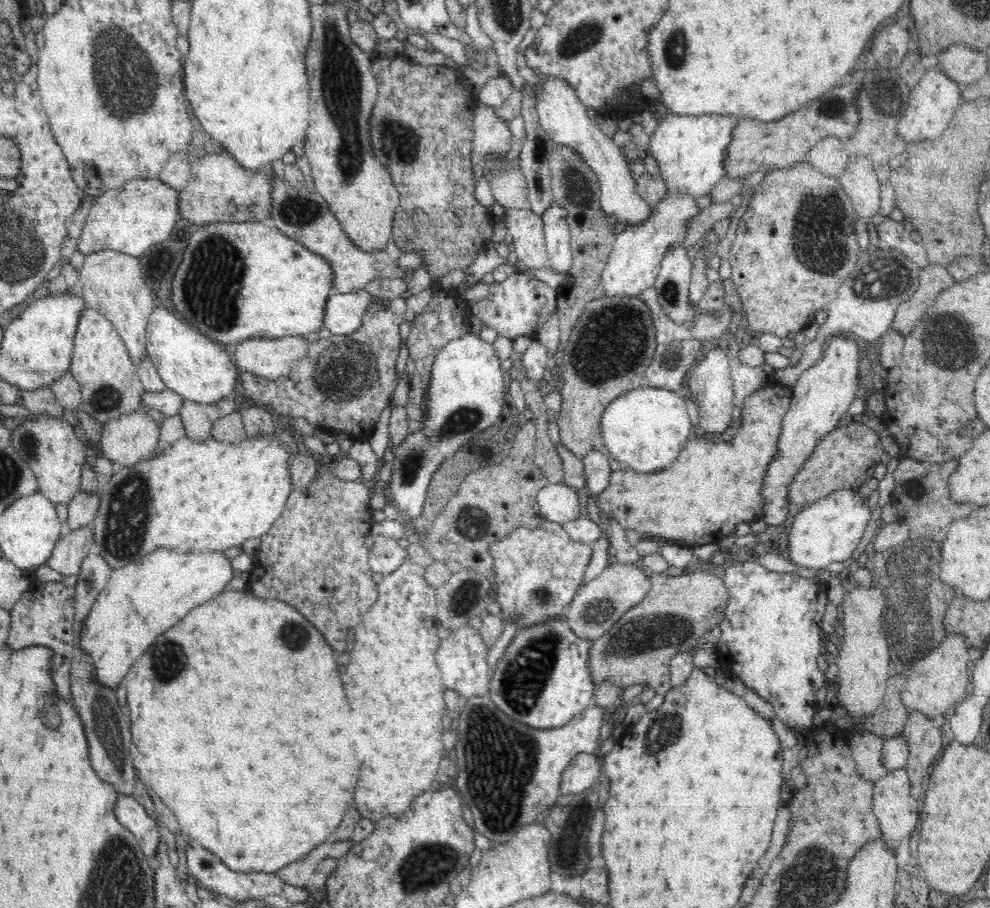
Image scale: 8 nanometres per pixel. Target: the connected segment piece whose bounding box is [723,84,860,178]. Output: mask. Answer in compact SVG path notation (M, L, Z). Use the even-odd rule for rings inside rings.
M858 84L832 88L824 96L811 100L790 115L783 116L783 119L772 120L770 123L740 119L732 130L732 137L727 146L727 155L723 162L725 176L738 178L761 170L787 169L796 163L808 162L808 151L819 140L832 136L835 140L845 142L854 132L856 122L860 120L858 110L854 106L856 90L858 90Z

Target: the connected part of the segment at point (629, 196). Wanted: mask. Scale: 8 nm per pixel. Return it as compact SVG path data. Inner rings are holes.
M548 76L536 102L539 124L554 144L572 148L595 174L593 186L600 189L600 210L612 216L618 224L627 224L628 227L650 218L653 206L637 193L636 176L630 172L630 161L625 159L622 149L600 131L593 113L576 96L574 89L563 78Z

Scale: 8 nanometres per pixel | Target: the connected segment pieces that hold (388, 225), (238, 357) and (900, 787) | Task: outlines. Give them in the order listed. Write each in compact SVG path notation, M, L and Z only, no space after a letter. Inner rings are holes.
M324 2L311 4L312 32L309 38L310 46L306 50L306 72L309 82L310 112L309 126L305 134L304 155L311 166L311 175L315 191L328 203L330 212L340 223L346 236L360 250L376 252L385 250L391 236L394 211L399 204L399 192L393 185L389 169L382 168L372 158L374 140L371 138L372 130L370 115L377 95L377 80L370 66L372 57L362 51L350 37L350 24L348 23L348 3Z
M302 335L283 336L278 339L252 338L241 341L232 347L232 361L241 370L275 380L279 376L286 376L291 371L296 360L301 356L306 356L308 348L309 343L306 337Z
M904 767L889 771L882 778L873 781L871 805L875 820L880 827L880 839L889 850L896 850L902 844L902 840L909 836L910 832L914 832L919 820L920 802L911 796L909 776Z

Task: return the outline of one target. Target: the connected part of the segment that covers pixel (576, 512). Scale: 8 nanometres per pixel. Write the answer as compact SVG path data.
M548 484L536 494L540 514L548 521L563 523L580 517L580 502L573 487L560 484Z

